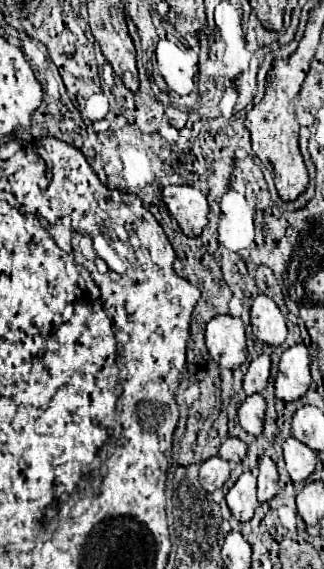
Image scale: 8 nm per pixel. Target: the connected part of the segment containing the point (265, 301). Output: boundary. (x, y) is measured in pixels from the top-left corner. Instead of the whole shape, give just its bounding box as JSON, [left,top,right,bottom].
[250,294,286,346]

